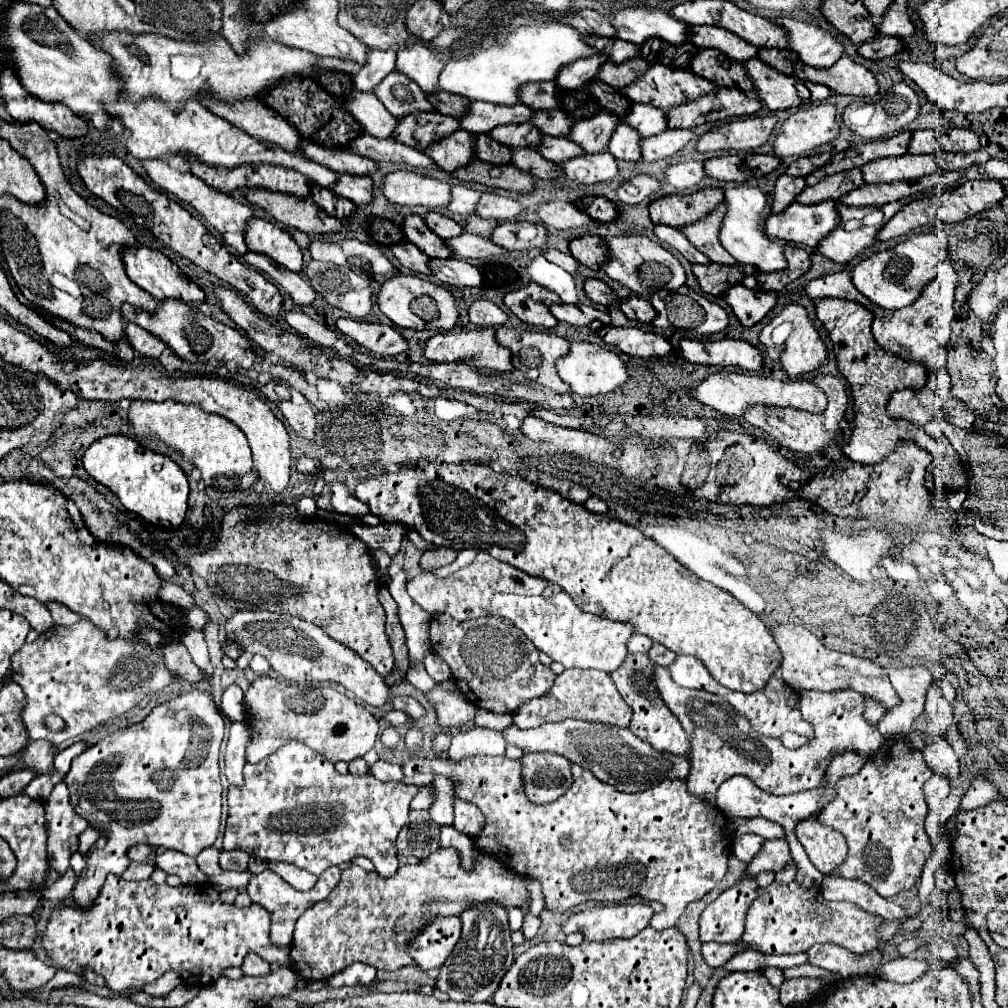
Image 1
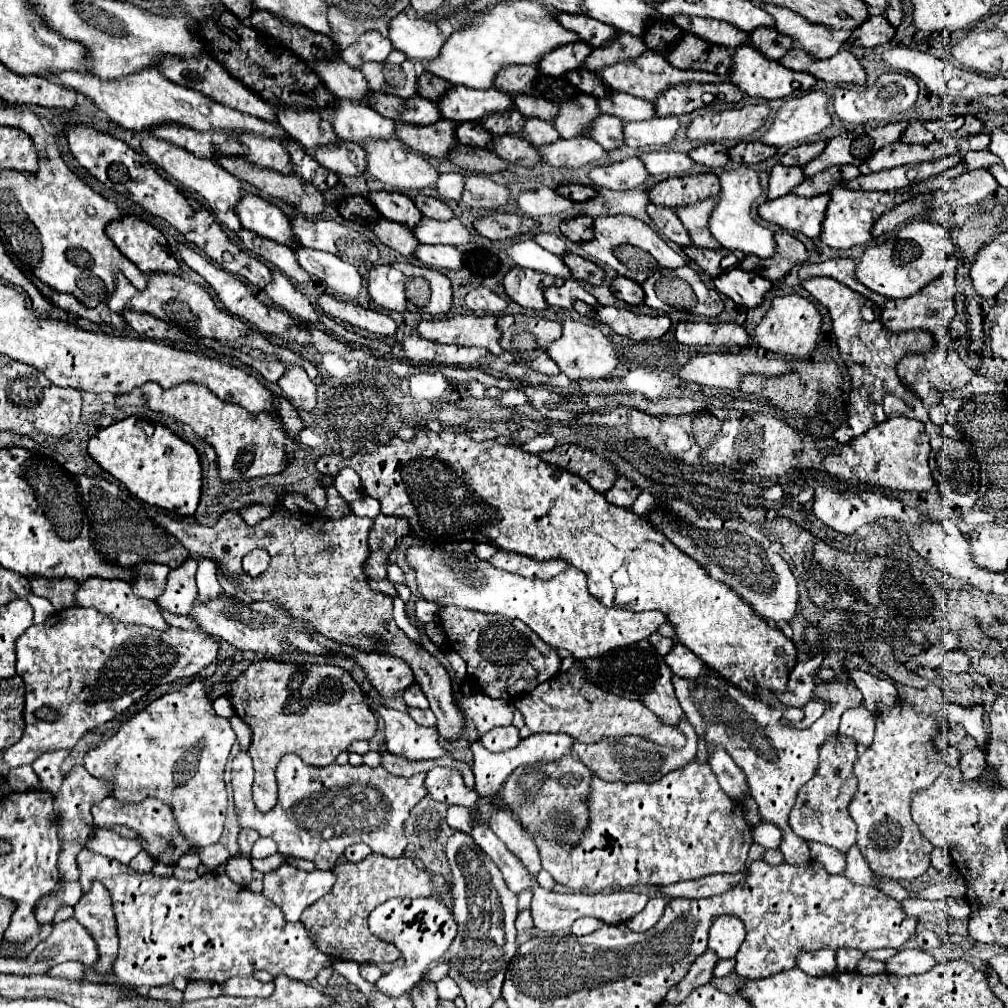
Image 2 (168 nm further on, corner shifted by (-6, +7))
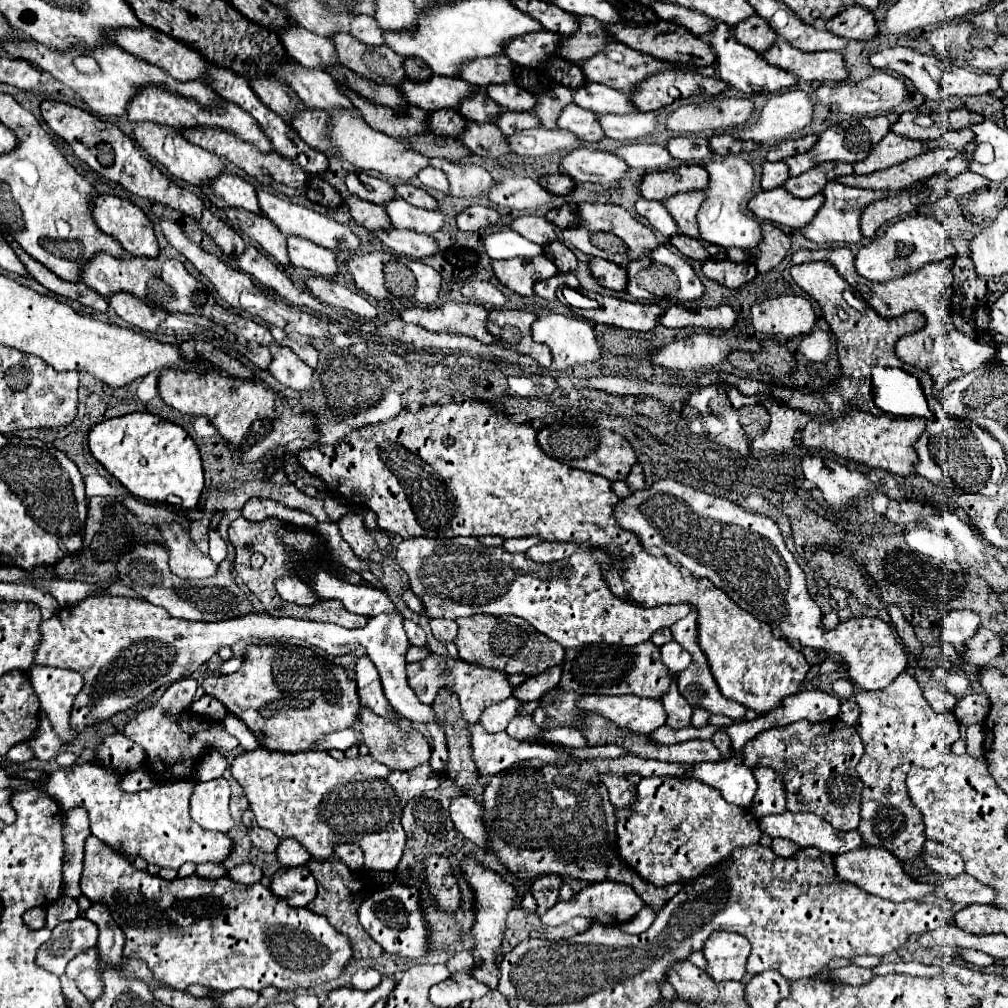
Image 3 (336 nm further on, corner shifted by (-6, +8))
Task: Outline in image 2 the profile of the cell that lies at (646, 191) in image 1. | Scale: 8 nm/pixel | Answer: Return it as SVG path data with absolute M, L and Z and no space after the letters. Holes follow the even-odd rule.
M631 157L631 159L615 161L611 165L597 165L587 173L587 177L597 187L627 191L645 183L647 169L643 167L643 163L639 163L637 157Z

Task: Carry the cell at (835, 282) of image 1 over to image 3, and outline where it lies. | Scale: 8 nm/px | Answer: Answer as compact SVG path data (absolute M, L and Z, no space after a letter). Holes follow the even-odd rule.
M835 248L835 250L797 250L791 256L793 264L807 264L807 262L829 262L835 266L835 270L845 276L845 280L851 284L851 288L857 290L857 294L883 318L897 318L899 314L905 312L919 312L927 318L927 324L921 332L909 334L897 342L897 356L901 362L915 366L923 372L927 372L933 378L933 390L941 392L949 380L959 378L979 366L989 366L989 362L995 362L995 348L993 346L981 346L973 342L971 338L963 336L961 332L955 330L953 320L951 320L951 298L953 298L953 262L955 258L945 258L933 264L927 264L919 268L913 274L907 274L903 278L885 282L885 284L875 284L863 280L855 270L853 270L853 252L849 248Z

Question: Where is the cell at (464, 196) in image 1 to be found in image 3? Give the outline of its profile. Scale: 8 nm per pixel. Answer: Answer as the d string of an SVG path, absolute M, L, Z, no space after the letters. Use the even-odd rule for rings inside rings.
M427 166L419 172L419 180L423 182L425 188L433 188L433 190L439 190L439 192L449 192L449 182L447 182L447 174L443 174L443 170L439 168L433 168L433 166Z

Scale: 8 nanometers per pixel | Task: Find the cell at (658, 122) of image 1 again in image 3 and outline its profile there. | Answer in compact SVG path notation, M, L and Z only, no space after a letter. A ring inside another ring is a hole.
M589 84L583 88L575 90L575 104L591 110L595 114L629 114L629 112L637 112L635 104L631 104L629 96L615 90L615 88L607 88L603 84Z

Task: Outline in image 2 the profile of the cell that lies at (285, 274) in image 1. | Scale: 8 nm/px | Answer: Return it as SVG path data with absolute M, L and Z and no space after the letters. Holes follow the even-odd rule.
M241 227L237 235L239 235L239 239L243 241L243 245L245 245L251 253L255 253L255 255L263 257L265 261L273 263L273 265L275 265L279 271L283 271L287 277L295 279L297 283L307 283L307 281L309 281L307 271L303 271L303 267L299 267L297 259L295 259L295 253L293 253L289 247L285 247L285 245L281 245L281 243L277 243L277 241L265 239L265 237L261 237L261 235L245 229L245 227Z

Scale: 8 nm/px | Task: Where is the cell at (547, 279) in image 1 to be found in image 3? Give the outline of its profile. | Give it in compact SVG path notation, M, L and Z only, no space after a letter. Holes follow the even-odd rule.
M503 228L499 232L489 234L485 240L485 250L493 260L509 260L509 258L535 258L545 256L543 246L523 238L511 228Z

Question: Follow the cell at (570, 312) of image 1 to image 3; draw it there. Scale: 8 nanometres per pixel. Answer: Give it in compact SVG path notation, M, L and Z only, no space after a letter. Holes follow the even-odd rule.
M573 272L569 274L557 274L553 278L547 278L547 280L541 280L535 284L535 294L541 296L541 298L547 298L547 300L557 300L557 290L561 288L575 288L575 290L581 290L577 278Z

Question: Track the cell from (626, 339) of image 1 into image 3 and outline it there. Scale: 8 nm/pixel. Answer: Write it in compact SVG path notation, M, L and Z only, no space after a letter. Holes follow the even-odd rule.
M591 294L591 296L599 302L599 308L589 310L587 318L613 328L649 332L653 330L653 326L659 324L659 316L663 314L663 310L655 304L627 302L615 296L601 296L601 294Z

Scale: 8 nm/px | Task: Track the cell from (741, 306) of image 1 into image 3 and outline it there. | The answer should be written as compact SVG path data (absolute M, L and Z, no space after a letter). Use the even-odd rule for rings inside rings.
M721 260L721 262L705 262L703 264L703 274L721 286L727 286L729 290L739 290L743 282L751 282L757 276L757 268L751 262L731 262L731 260Z

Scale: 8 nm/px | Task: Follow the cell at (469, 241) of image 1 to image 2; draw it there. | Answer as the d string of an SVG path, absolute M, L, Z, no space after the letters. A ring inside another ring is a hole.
M421 217L421 221L411 227L411 233L419 243L445 243L445 245L461 245L469 241L469 229L461 225L459 219L437 221L429 217Z

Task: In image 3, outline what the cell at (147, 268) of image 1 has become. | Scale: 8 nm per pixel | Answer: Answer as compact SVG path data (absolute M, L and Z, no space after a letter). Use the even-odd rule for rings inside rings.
M95 196L93 218L95 218L97 226L101 228L101 232L113 236L125 248L127 254L131 254L135 258L157 258L161 254L155 232L153 232L153 224L141 212L141 208L133 206L129 200L121 200L115 196Z

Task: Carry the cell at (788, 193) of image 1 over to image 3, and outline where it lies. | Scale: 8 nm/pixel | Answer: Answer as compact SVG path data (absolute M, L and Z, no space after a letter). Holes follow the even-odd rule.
M765 162L763 164L763 178L761 178L763 190L779 188L787 182L787 178L789 178L789 170L785 162Z

